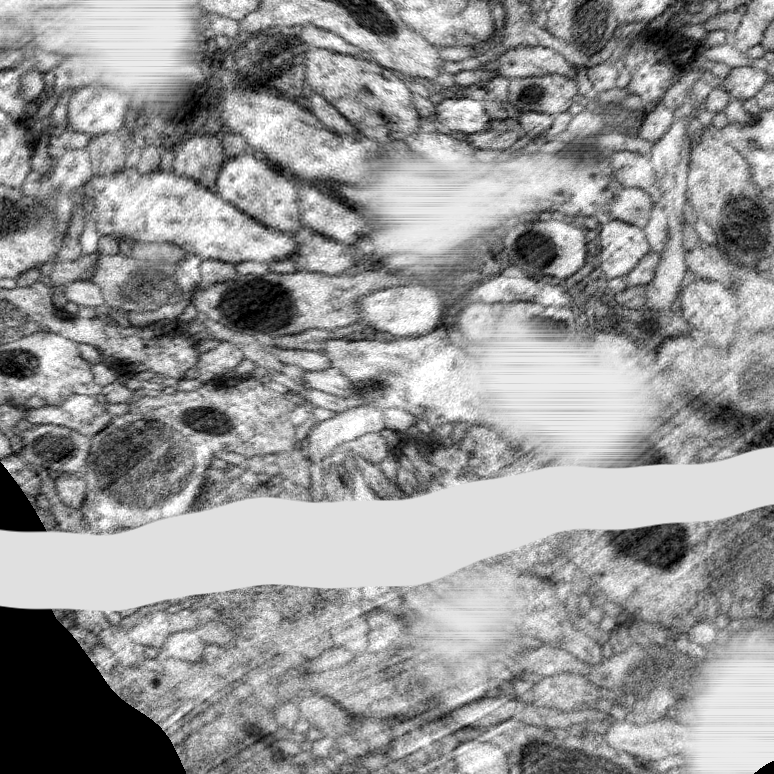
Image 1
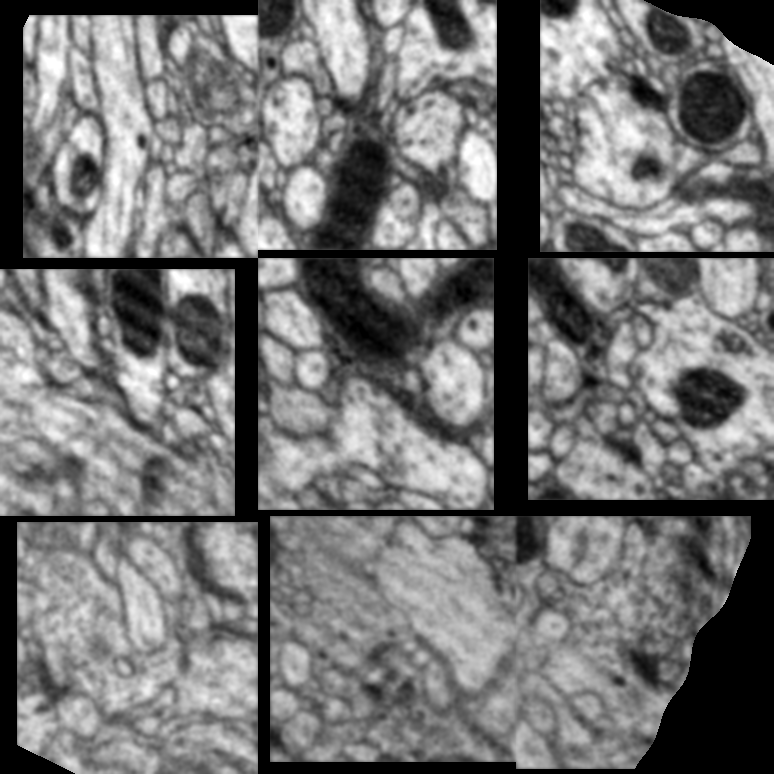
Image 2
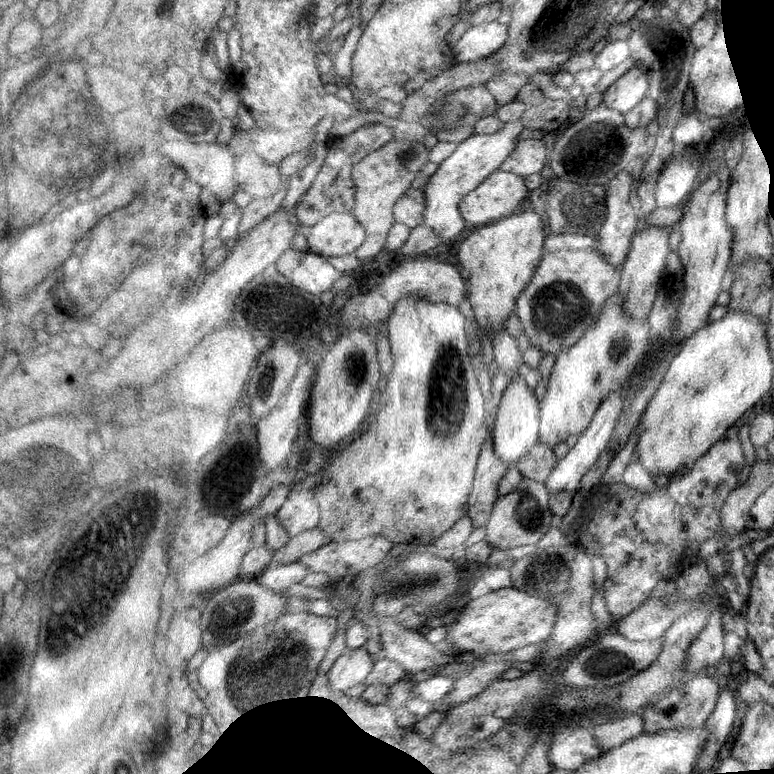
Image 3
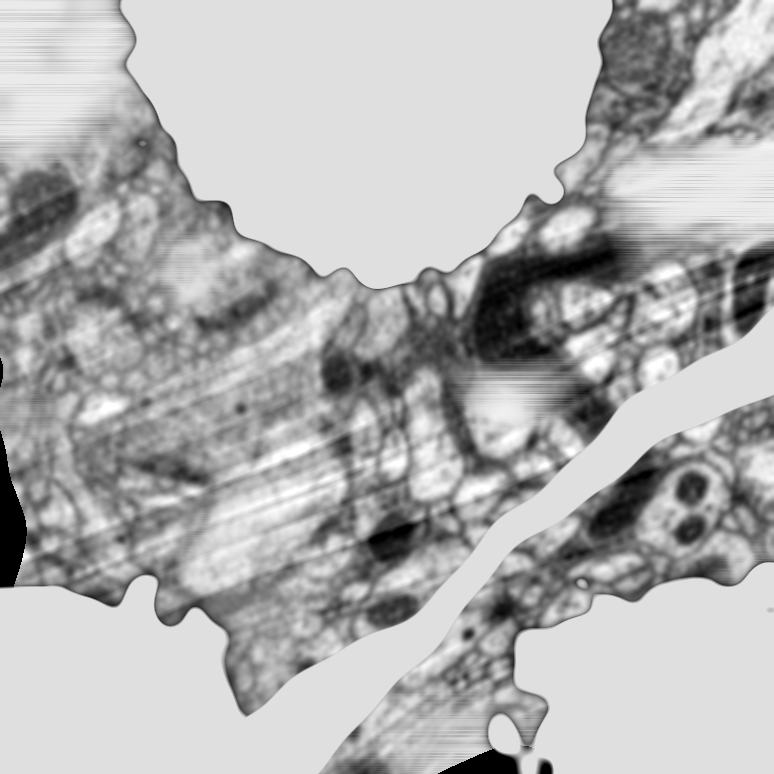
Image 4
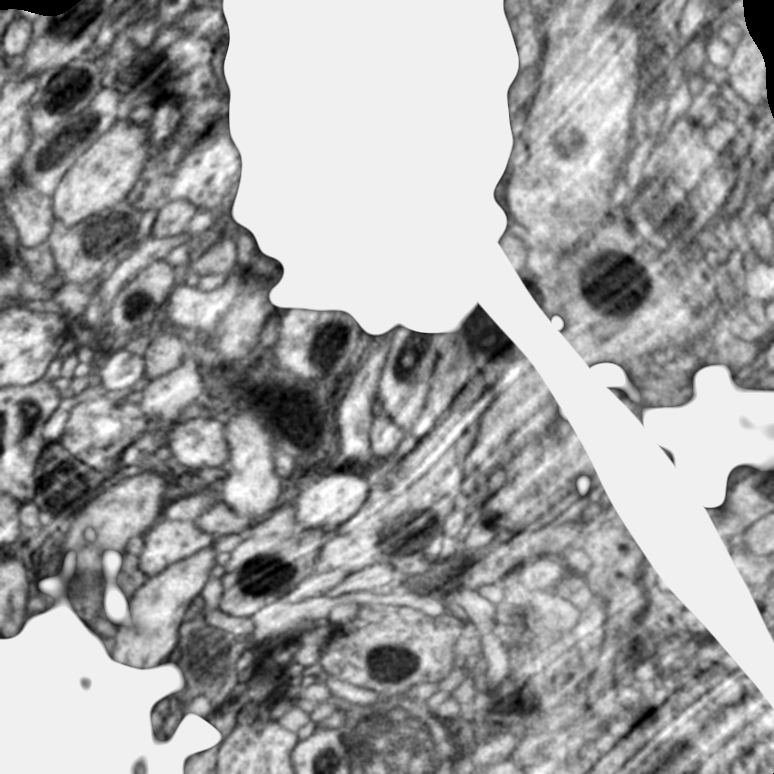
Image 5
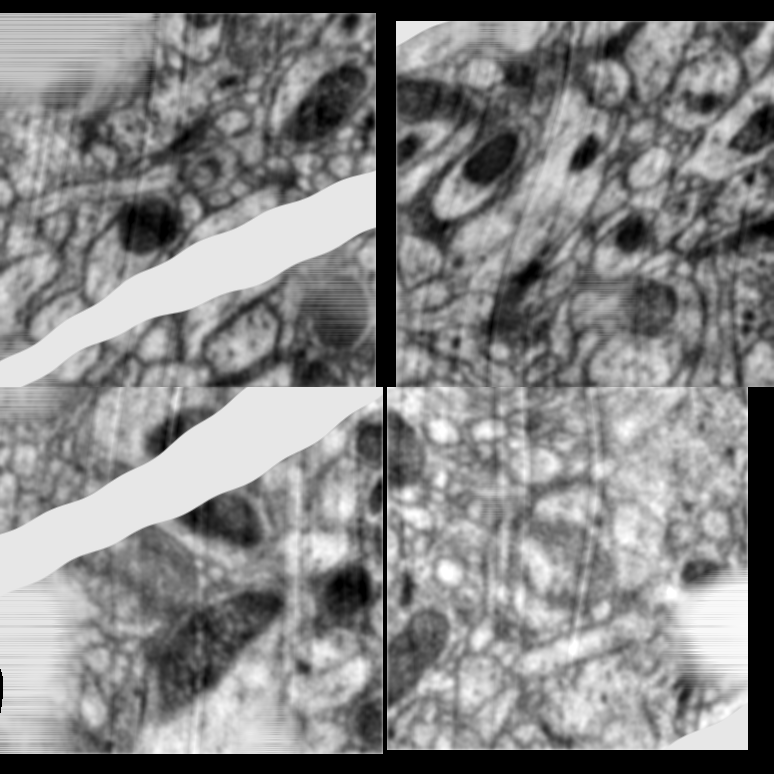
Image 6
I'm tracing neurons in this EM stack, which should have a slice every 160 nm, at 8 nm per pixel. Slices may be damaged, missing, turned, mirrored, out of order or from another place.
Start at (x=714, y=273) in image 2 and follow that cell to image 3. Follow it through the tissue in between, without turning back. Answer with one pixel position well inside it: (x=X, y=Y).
(x=503, y=621)

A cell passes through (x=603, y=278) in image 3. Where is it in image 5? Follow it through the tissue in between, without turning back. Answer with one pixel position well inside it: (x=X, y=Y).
(x=99, y=424)

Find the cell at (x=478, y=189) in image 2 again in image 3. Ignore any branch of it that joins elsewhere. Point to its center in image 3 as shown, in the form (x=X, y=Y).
(x=518, y=424)

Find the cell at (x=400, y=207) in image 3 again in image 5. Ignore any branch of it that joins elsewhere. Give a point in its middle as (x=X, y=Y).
(x=220, y=521)

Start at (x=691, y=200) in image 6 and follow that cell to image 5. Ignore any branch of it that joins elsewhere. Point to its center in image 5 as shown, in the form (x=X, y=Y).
(x=147, y=251)

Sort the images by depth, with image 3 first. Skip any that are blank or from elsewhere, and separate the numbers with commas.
3, 6, 1, 5, 4, 2

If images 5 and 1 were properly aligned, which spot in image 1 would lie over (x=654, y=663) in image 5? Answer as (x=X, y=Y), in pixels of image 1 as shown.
(x=327, y=736)

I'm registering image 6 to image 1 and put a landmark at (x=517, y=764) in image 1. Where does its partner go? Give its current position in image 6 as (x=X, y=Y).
(x=438, y=598)

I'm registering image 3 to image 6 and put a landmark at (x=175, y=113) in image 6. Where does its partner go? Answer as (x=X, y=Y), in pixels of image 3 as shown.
(x=415, y=36)

